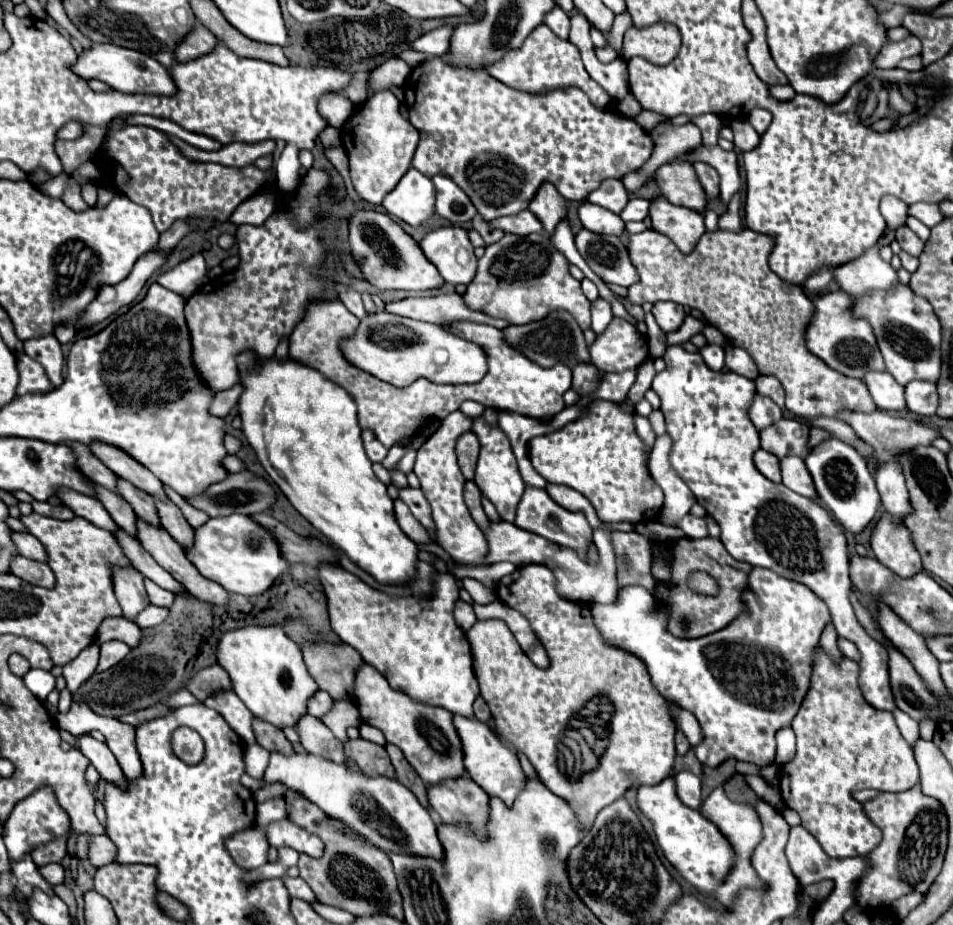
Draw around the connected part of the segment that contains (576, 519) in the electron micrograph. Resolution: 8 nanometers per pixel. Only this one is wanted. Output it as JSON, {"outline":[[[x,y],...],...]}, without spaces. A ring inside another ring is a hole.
{"outline":[[[526,486],[522,502],[518,504],[514,524],[524,530],[532,530],[536,534],[544,534],[544,538],[552,538],[552,542],[560,542],[562,546],[572,546],[580,558],[584,558],[586,546],[592,540],[592,528],[582,512],[570,512],[558,506],[544,488],[536,488],[536,486]]]}

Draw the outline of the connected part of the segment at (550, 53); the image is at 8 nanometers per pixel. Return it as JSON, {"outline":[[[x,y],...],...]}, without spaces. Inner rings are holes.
{"outline":[[[540,24],[538,28],[534,28],[518,50],[512,50],[512,54],[506,54],[504,60],[488,66],[486,70],[496,80],[526,94],[546,94],[558,88],[576,86],[582,92],[586,92],[586,96],[598,108],[605,109],[611,101],[610,96],[586,74],[586,68],[580,58],[580,50],[570,40],[558,38],[546,24]]]}

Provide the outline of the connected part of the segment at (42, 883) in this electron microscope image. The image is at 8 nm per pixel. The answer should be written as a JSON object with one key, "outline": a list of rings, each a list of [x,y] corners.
{"outline":[[[22,858],[20,862],[14,862],[12,866],[12,872],[16,876],[16,888],[26,896],[30,898],[34,894],[34,888],[40,888],[42,892],[46,892],[48,896],[54,896],[54,890],[52,886],[42,878],[38,866],[32,862],[32,858]]]}

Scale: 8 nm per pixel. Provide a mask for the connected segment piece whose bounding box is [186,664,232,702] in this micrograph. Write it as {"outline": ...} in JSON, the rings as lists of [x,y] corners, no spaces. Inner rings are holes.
{"outline":[[[218,664],[200,670],[186,686],[200,702],[218,690],[232,690],[232,680],[224,668]]]}

